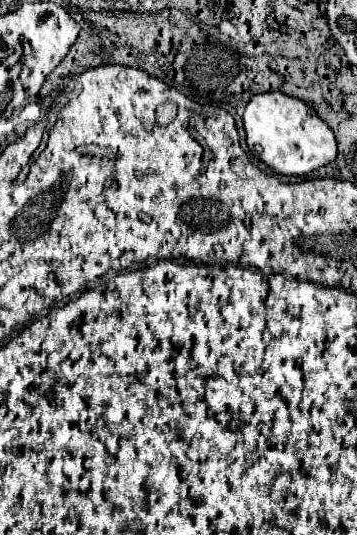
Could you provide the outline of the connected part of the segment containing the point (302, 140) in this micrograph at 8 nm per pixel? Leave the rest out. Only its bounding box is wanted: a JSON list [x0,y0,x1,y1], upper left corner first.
[242,90,338,176]

